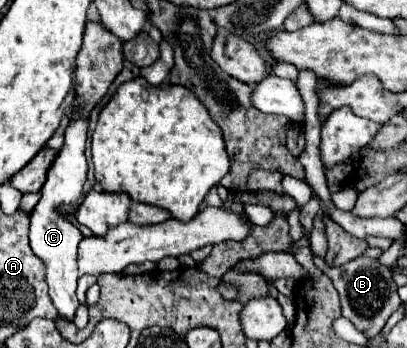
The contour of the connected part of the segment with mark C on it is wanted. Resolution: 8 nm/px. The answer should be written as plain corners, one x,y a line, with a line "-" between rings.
78,112
78,116
66,126
64,146
58,158
54,160
52,168
48,170
48,180
42,188
42,198
30,214
30,246
34,254
46,264
46,282
50,286
50,298
58,310
58,318
66,322
74,320
74,314
80,306
76,298
76,280
78,280
76,252
84,236
74,224
70,224
64,218
62,210
68,210
72,202
76,202
82,196
82,186
86,182
86,170
88,170
86,156
84,156
86,130
88,130
88,120

